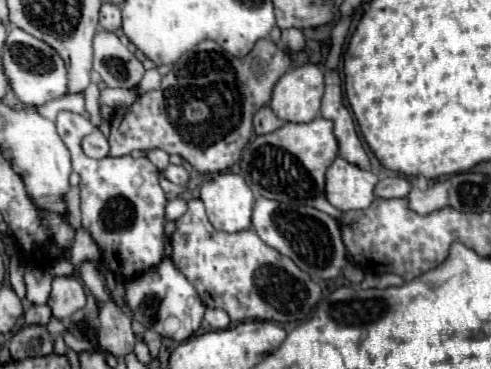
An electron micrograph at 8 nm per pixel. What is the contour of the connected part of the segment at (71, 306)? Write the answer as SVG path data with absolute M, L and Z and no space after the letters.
M56 276L52 280L52 292L50 292L48 306L54 318L64 320L72 316L74 312L78 312L80 308L84 308L84 304L86 304L86 294L78 280L68 278L68 276Z

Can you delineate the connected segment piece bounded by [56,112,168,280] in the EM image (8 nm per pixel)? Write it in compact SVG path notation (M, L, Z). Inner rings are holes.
M62 112L56 118L56 128L72 154L74 172L82 178L82 228L98 244L104 266L118 278L130 280L160 264L164 256L164 208L168 200L158 184L158 168L154 168L148 158L131 155L88 158L82 150L82 140L94 130L94 126L80 114Z

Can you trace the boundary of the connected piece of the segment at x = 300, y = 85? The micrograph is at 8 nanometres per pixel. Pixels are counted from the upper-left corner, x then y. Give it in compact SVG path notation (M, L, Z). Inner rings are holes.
M316 64L286 72L274 86L270 108L284 122L312 122L320 114L324 74Z

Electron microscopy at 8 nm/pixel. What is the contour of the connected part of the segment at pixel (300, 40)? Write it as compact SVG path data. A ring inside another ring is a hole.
M286 28L286 30L282 30L282 44L288 50L302 50L304 48L304 36L296 28Z

